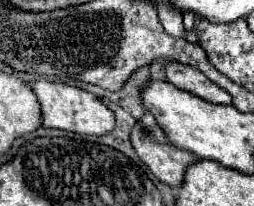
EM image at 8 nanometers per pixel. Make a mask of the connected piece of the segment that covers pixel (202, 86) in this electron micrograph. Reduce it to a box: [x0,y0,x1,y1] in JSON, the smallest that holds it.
[163,61,231,103]

